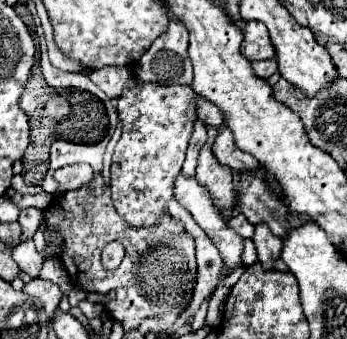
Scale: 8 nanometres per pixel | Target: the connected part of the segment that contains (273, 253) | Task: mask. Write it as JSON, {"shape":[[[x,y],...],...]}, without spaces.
{"shape":[[[265,224],[255,226],[255,236],[253,236],[257,254],[259,254],[259,262],[265,270],[275,270],[275,260],[279,258],[279,252],[283,248],[281,238],[273,236],[271,230]]]}

